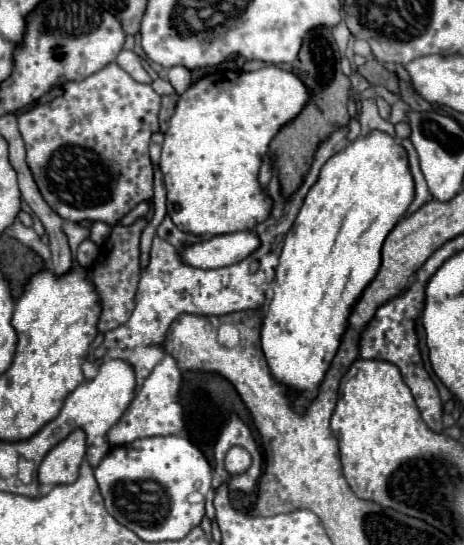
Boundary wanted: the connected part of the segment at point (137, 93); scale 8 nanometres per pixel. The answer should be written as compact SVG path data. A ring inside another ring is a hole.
M108 64L104 66L100 72L88 76L86 80L80 80L80 82L70 82L70 84L64 84L64 96L48 102L48 104L38 104L26 112L22 112L18 116L18 128L20 128L20 134L24 138L24 144L26 144L26 162L30 166L30 172L34 176L34 182L42 194L42 198L46 200L46 204L56 212L60 214L64 220L72 220L72 222L78 222L78 220L100 220L100 222L106 222L110 226L114 226L122 216L126 216L138 202L142 200L150 200L152 198L152 178L154 178L154 166L150 162L149 145L150 136L154 134L154 124L156 124L156 130L158 130L158 112L160 112L160 96L152 90L150 84L140 84L136 82L128 72L124 72L118 64Z

